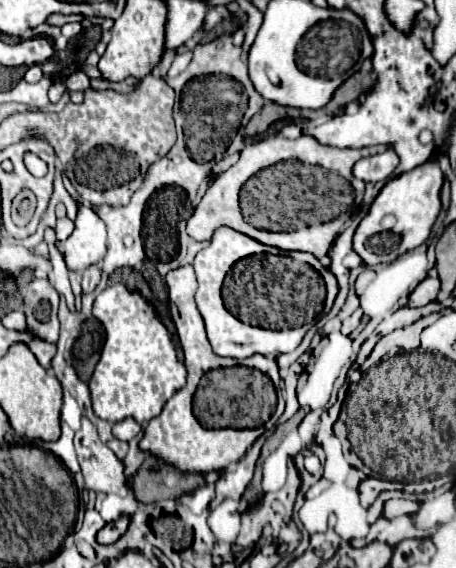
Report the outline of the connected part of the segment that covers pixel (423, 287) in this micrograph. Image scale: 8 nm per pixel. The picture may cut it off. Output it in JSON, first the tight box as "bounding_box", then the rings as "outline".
{"bounding_box":[409,276,439,308],"outline":[[[427,276],[427,278],[413,290],[413,294],[409,296],[409,306],[411,306],[411,308],[419,308],[419,306],[425,306],[425,304],[429,304],[429,302],[435,302],[435,300],[437,300],[437,294],[439,294],[439,278]]]}

